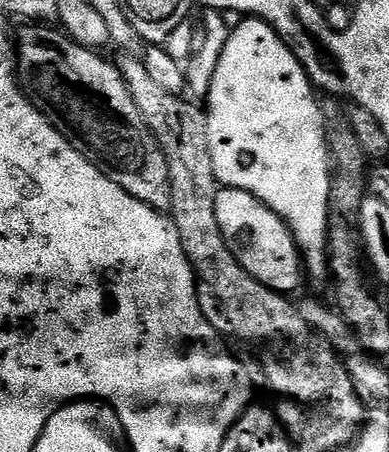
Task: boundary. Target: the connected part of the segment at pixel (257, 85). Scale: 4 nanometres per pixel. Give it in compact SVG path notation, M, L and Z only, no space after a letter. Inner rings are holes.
M246 19L226 38L226 46L220 55L220 63L214 72L214 78L210 84L210 96L205 102L204 108L208 119L208 147L212 147L212 167L216 171L219 186L248 191L256 199L263 201L290 228L290 234L294 236L294 241L298 244L298 251L304 262L305 272L309 276L311 273L314 277L325 278L328 273L328 234L332 224L330 163L329 153L326 150L325 121L321 115L319 98L314 98L314 93L316 94L316 89L310 76L306 74L306 68L299 63L296 55L292 55L290 48L278 38L278 32L265 21Z

